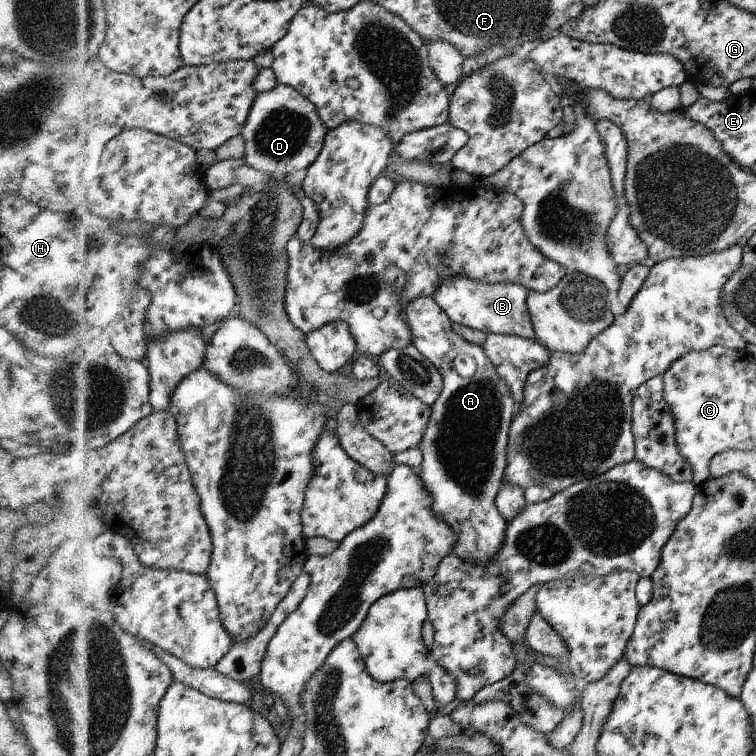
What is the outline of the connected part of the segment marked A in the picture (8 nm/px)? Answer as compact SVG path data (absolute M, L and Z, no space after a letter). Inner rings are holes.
M416 298L408 304L402 304L402 314L406 314L406 324L414 334L418 350L437 367L444 376L444 388L438 400L434 402L428 428L418 446L423 454L422 464L418 468L419 476L430 490L434 516L440 516L450 530L456 534L456 544L451 554L460 556L464 562L470 562L478 568L488 568L497 562L498 552L504 546L508 525L498 512L496 498L504 484L506 474L506 448L509 446L509 431L517 411L517 402L509 384L496 371L493 362L486 356L482 345L470 344L453 329L452 319L438 306L434 298Z

